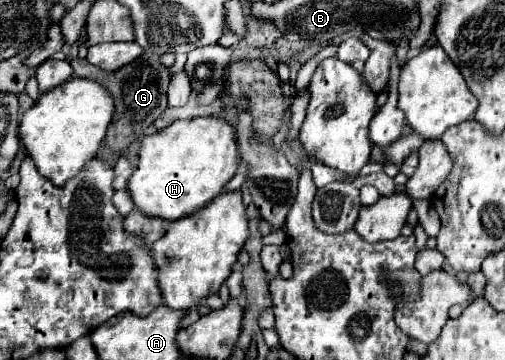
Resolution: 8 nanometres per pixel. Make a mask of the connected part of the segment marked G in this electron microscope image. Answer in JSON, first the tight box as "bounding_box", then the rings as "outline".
{"bounding_box":[71,50,171,152],"outline":[[[147,50],[147,52],[143,52],[141,58],[137,58],[137,62],[131,62],[129,66],[123,66],[121,70],[115,70],[113,74],[109,74],[105,70],[97,70],[83,58],[71,60],[71,66],[73,66],[75,76],[79,76],[79,78],[85,76],[85,78],[91,78],[91,80],[107,86],[107,90],[115,98],[115,116],[113,116],[109,132],[105,136],[105,144],[113,152],[127,150],[127,146],[135,138],[139,138],[143,134],[143,130],[147,130],[155,122],[155,118],[159,118],[167,108],[165,94],[167,94],[171,74],[169,74],[169,68],[163,66],[163,62],[159,60],[159,54],[153,54]]]}

